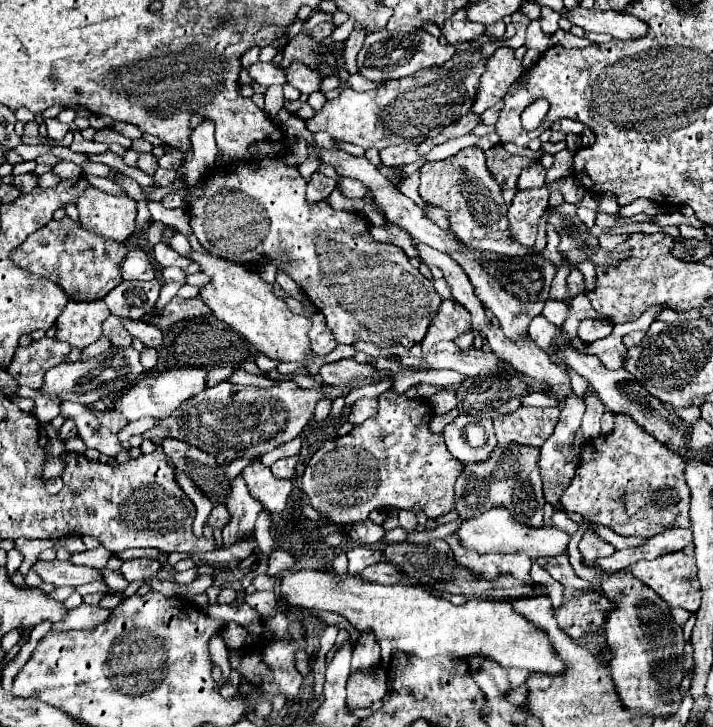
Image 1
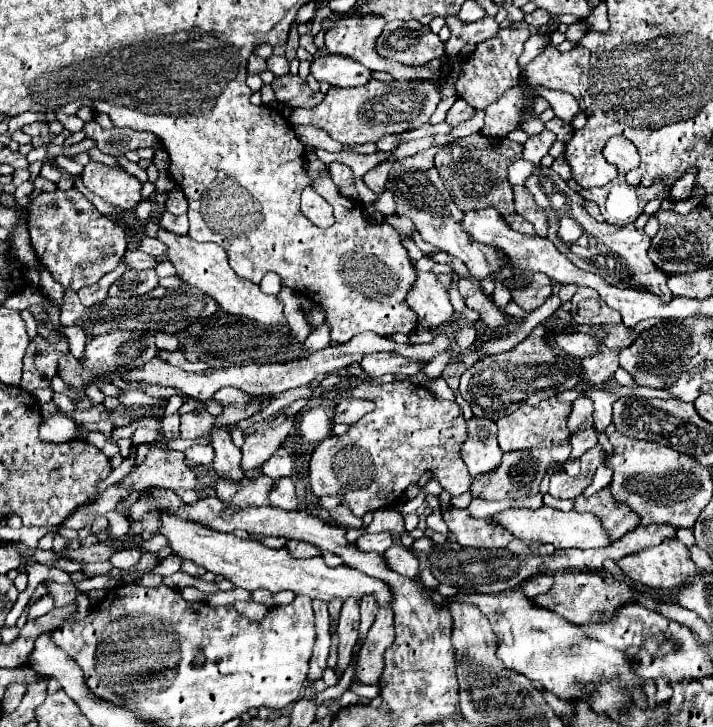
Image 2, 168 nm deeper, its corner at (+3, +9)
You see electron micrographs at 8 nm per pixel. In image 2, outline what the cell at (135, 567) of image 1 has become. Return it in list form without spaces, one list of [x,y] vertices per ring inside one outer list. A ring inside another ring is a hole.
[[[129,548],[129,550],[119,550],[111,556],[111,566],[113,568],[121,568],[121,570],[127,570],[127,568],[133,568],[141,558],[141,550],[137,548]]]

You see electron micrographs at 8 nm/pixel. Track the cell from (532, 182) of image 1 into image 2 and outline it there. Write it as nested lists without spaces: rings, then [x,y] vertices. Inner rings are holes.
[[[543,130],[541,134],[529,136],[529,140],[523,144],[523,160],[537,164],[551,148],[551,144],[555,142],[555,134],[549,130]]]

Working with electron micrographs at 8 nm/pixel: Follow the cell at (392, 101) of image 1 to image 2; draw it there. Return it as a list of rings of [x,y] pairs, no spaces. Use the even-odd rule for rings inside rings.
[[[371,80],[371,84],[365,84],[361,88],[331,86],[329,92],[325,94],[325,100],[319,106],[311,110],[295,108],[293,114],[289,116],[289,122],[311,124],[315,128],[321,128],[341,144],[367,144],[377,142],[387,134],[427,124],[437,104],[439,104],[439,84],[431,86],[423,82],[399,82],[399,80],[387,84]]]

